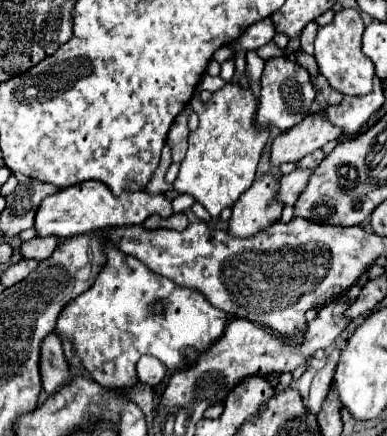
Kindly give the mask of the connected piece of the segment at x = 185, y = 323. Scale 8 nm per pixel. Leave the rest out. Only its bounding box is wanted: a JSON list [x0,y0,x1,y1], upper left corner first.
[55,234,227,390]

